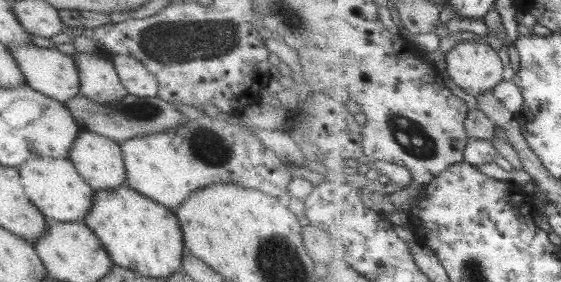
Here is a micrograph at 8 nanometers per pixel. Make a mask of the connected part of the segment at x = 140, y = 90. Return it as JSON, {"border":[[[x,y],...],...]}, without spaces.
{"border":[[[111,55],[117,77],[127,93],[137,97],[155,97],[158,94],[158,83],[145,66],[127,55]]]}

